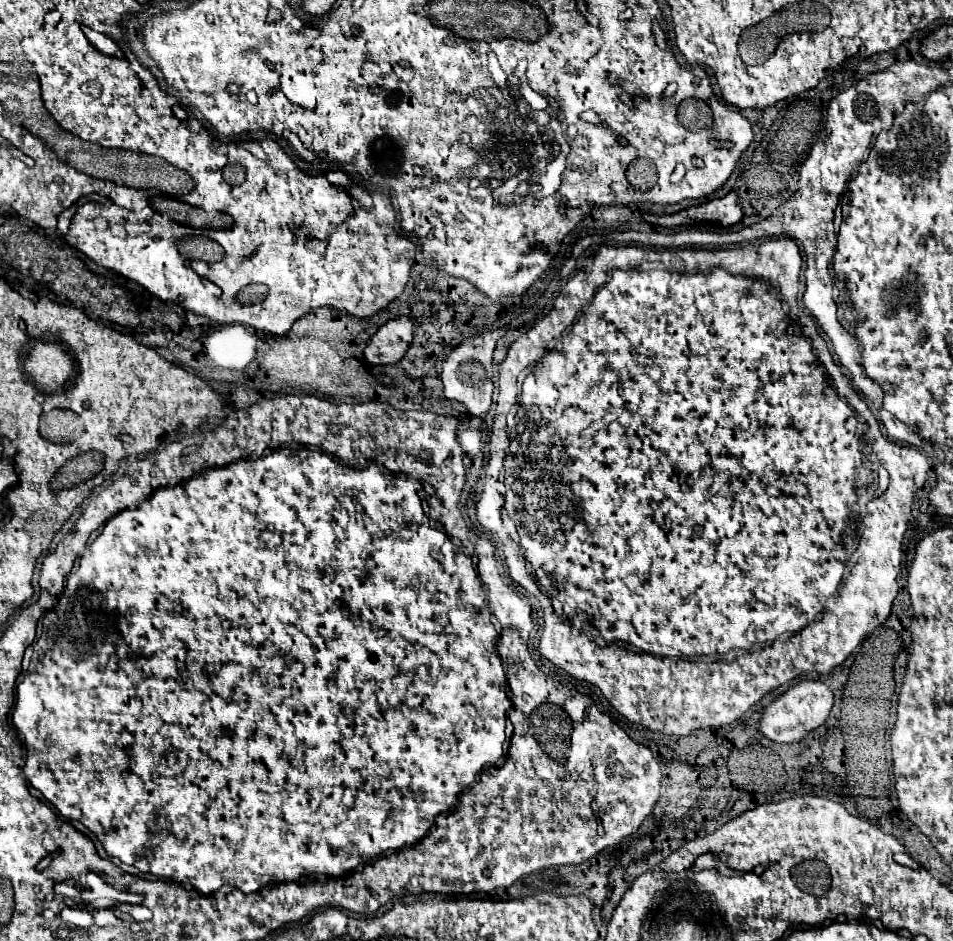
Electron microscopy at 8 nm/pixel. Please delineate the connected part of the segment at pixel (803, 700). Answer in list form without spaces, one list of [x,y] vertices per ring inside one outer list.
[[[815,679],[799,681],[797,685],[789,687],[781,697],[777,697],[771,705],[765,707],[761,719],[759,719],[759,731],[763,737],[775,743],[797,743],[807,733],[815,731],[825,723],[829,717],[829,711],[833,707],[833,693],[831,689]]]

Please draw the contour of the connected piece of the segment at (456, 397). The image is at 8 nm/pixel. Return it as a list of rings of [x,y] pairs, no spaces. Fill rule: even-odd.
[[[500,328],[494,331],[485,331],[473,337],[467,337],[459,347],[455,347],[447,359],[443,361],[443,385],[445,385],[445,397],[451,401],[463,403],[473,415],[481,417],[489,411],[493,395],[493,351],[497,341],[506,330]]]

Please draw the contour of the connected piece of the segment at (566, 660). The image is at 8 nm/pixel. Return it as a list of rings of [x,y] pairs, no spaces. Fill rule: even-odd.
[[[592,235],[587,237],[588,241],[591,241],[591,244],[589,248],[578,257],[575,271],[570,278],[572,277],[571,279],[573,279],[573,275],[575,275],[579,267],[581,269],[583,265],[587,265],[587,263],[589,263],[589,259],[601,251],[601,247],[607,247],[607,271],[605,271],[605,275],[587,275],[587,287],[585,287],[585,283],[573,283],[573,291],[569,289],[569,291],[567,291],[567,295],[561,295],[560,293],[552,310],[547,313],[547,315],[537,319],[533,327],[527,331],[527,333],[523,333],[517,341],[513,341],[513,343],[511,343],[507,357],[505,357],[505,359],[503,359],[503,363],[499,365],[499,389],[501,389],[501,391],[499,391],[499,397],[497,397],[495,423],[493,421],[492,424],[492,434],[489,442],[490,459],[485,469],[486,477],[483,493],[481,493],[481,499],[477,501],[477,521],[479,521],[481,527],[493,533],[493,546],[495,548],[494,555],[497,561],[497,569],[501,575],[501,579],[503,579],[504,583],[513,591],[513,593],[522,599],[522,587],[518,585],[521,585],[525,579],[531,579],[531,573],[529,573],[527,563],[525,563],[525,559],[527,559],[527,561],[531,563],[531,567],[533,567],[533,575],[535,575],[537,585],[539,585],[539,587],[541,587],[541,589],[543,589],[543,591],[545,591],[545,593],[554,600],[554,602],[552,602],[553,607],[551,607],[551,599],[549,599],[545,593],[539,593],[539,597],[541,597],[541,607],[543,607],[543,613],[545,613],[545,615],[543,615],[543,619],[545,619],[545,629],[543,629],[543,635],[541,635],[541,641],[539,641],[539,653],[541,653],[545,659],[549,659],[555,667],[559,667],[559,669],[563,669],[565,673],[569,673],[573,679],[587,681],[587,683],[591,683],[591,685],[599,687],[599,689],[601,689],[601,693],[605,695],[605,699],[609,701],[609,705],[611,705],[613,709],[617,709],[617,711],[619,711],[625,719],[629,719],[631,723],[641,723],[641,725],[643,725],[643,727],[647,727],[649,731],[653,731],[653,733],[661,733],[661,735],[667,735],[667,737],[689,737],[691,733],[695,733],[695,731],[699,731],[699,729],[717,729],[717,727],[721,727],[721,725],[729,725],[729,723],[733,723],[733,721],[735,721],[735,719],[739,719],[739,717],[741,717],[741,715],[743,715],[749,707],[753,707],[757,701],[761,701],[761,699],[763,699],[769,691],[773,691],[773,689],[777,689],[777,687],[781,687],[781,685],[785,685],[785,683],[791,683],[791,681],[801,679],[801,677],[809,677],[809,675],[813,675],[813,673],[817,673],[817,675],[827,675],[827,673],[831,673],[831,671],[833,671],[833,667],[841,665],[847,657],[856,651],[858,646],[861,644],[861,641],[868,637],[873,629],[877,629],[879,625],[883,625],[883,623],[887,621],[887,617],[891,615],[893,599],[897,597],[897,591],[899,591],[899,587],[897,587],[897,575],[899,575],[899,571],[901,571],[901,541],[903,541],[903,533],[905,533],[907,523],[909,523],[909,519],[911,519],[911,505],[913,505],[913,499],[915,499],[915,491],[917,491],[917,489],[925,483],[925,477],[927,477],[927,471],[929,471],[929,463],[927,463],[927,457],[925,457],[919,449],[915,449],[915,447],[907,447],[907,445],[897,445],[897,443],[893,443],[893,441],[889,441],[889,439],[885,439],[885,437],[881,435],[879,425],[877,425],[877,419],[875,419],[875,417],[873,417],[873,413],[869,411],[867,403],[865,403],[865,401],[863,401],[863,399],[855,393],[856,391],[853,391],[853,389],[849,387],[847,377],[845,377],[845,375],[841,373],[841,369],[833,363],[831,353],[829,353],[829,349],[827,349],[827,343],[823,341],[823,337],[821,337],[821,335],[819,335],[819,331],[817,331],[815,319],[813,319],[811,315],[803,313],[803,311],[797,307],[795,297],[797,297],[797,291],[799,291],[801,255],[799,255],[799,247],[797,247],[797,243],[795,243],[793,239],[774,239],[758,243],[740,243],[733,244],[731,248],[721,247],[710,250],[691,247],[684,248],[684,271],[699,271],[699,273],[671,273],[671,271],[661,271],[661,269],[655,269],[655,271],[641,271],[638,267],[640,265],[636,260],[638,259],[638,252],[641,250],[639,246],[628,245],[615,247],[603,244],[599,247],[599,249],[593,252]],[[773,285],[779,289],[779,293],[781,293],[781,297],[783,297],[783,301],[785,301],[785,303],[789,303],[789,307],[791,307],[791,315],[793,315],[793,319],[797,319],[797,321],[801,323],[803,333],[799,331],[799,323],[795,323],[795,321],[793,321],[793,319],[791,319],[791,317],[783,311],[783,305],[781,305],[779,293],[775,291],[775,287],[773,287]],[[811,345],[815,347],[815,351],[817,351],[817,355],[819,355],[819,361],[825,365],[825,369],[827,369],[827,373],[829,373],[829,377],[831,377],[831,383],[837,387],[839,395],[843,395],[843,399],[847,399],[847,401],[851,403],[851,407],[855,407],[855,411],[859,411],[859,415],[863,415],[863,417],[867,419],[867,423],[869,423],[869,427],[871,427],[871,429],[869,429],[869,431],[871,431],[871,433],[869,433],[869,439],[871,439],[871,443],[873,443],[873,451],[877,451],[877,455],[871,455],[871,445],[867,443],[867,425],[865,425],[865,419],[863,419],[863,417],[859,417],[853,409],[849,409],[849,405],[841,401],[841,397],[837,395],[837,391],[835,391],[833,387],[829,387],[829,383],[827,383],[827,379],[825,379],[825,371],[823,371],[821,363],[817,361],[817,357],[815,357],[815,353],[813,353],[813,347],[811,347]],[[529,365],[535,365],[535,369],[531,372],[526,372],[527,375],[523,380],[521,392],[519,392],[517,386],[519,373],[523,373],[521,371],[525,371]],[[877,457],[879,457],[881,465],[883,465],[883,467],[889,471],[889,475],[891,475],[891,483],[889,483],[887,491],[879,497],[879,501],[881,501],[883,509],[877,509],[877,511],[875,511],[875,509],[869,509],[869,515],[865,517],[865,531],[863,531],[863,535],[861,535],[859,547],[855,549],[855,553],[853,553],[853,545],[845,551],[843,537],[845,537],[845,531],[847,531],[847,521],[849,521],[849,519],[855,519],[855,517],[859,519],[859,513],[857,513],[857,509],[855,509],[855,507],[866,507],[871,499],[875,497],[875,491],[877,491],[877,487],[879,487],[879,485],[877,485],[877,467],[879,467]],[[504,477],[507,479],[507,487],[505,487],[507,491],[505,491],[505,498],[503,493],[500,493],[497,488],[497,485],[499,485],[500,481],[504,480]],[[845,561],[849,561],[849,563],[847,563],[847,575],[845,575],[845,581],[843,581],[843,585],[841,585],[843,571],[845,571]],[[499,564],[507,564],[507,567],[509,567],[509,574],[500,569],[500,567],[498,567]]]

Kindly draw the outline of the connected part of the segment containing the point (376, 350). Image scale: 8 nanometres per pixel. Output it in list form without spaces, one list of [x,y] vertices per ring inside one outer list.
[[[399,317],[385,323],[367,343],[365,359],[373,365],[397,363],[407,353],[415,333],[417,325],[409,317]]]

